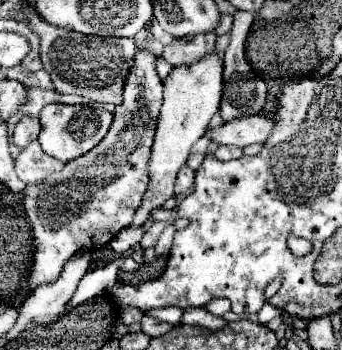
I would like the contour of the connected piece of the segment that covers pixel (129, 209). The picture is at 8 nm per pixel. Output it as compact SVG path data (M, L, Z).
M140 47L126 81L124 103L116 107L114 123L104 141L100 141L92 153L68 161L62 171L48 175L40 183L26 185L22 203L34 237L34 263L30 269L28 291L34 291L44 283L54 283L66 261L76 253L104 247L132 223L150 181L148 161L160 105L162 81L156 73L156 55L146 47Z

